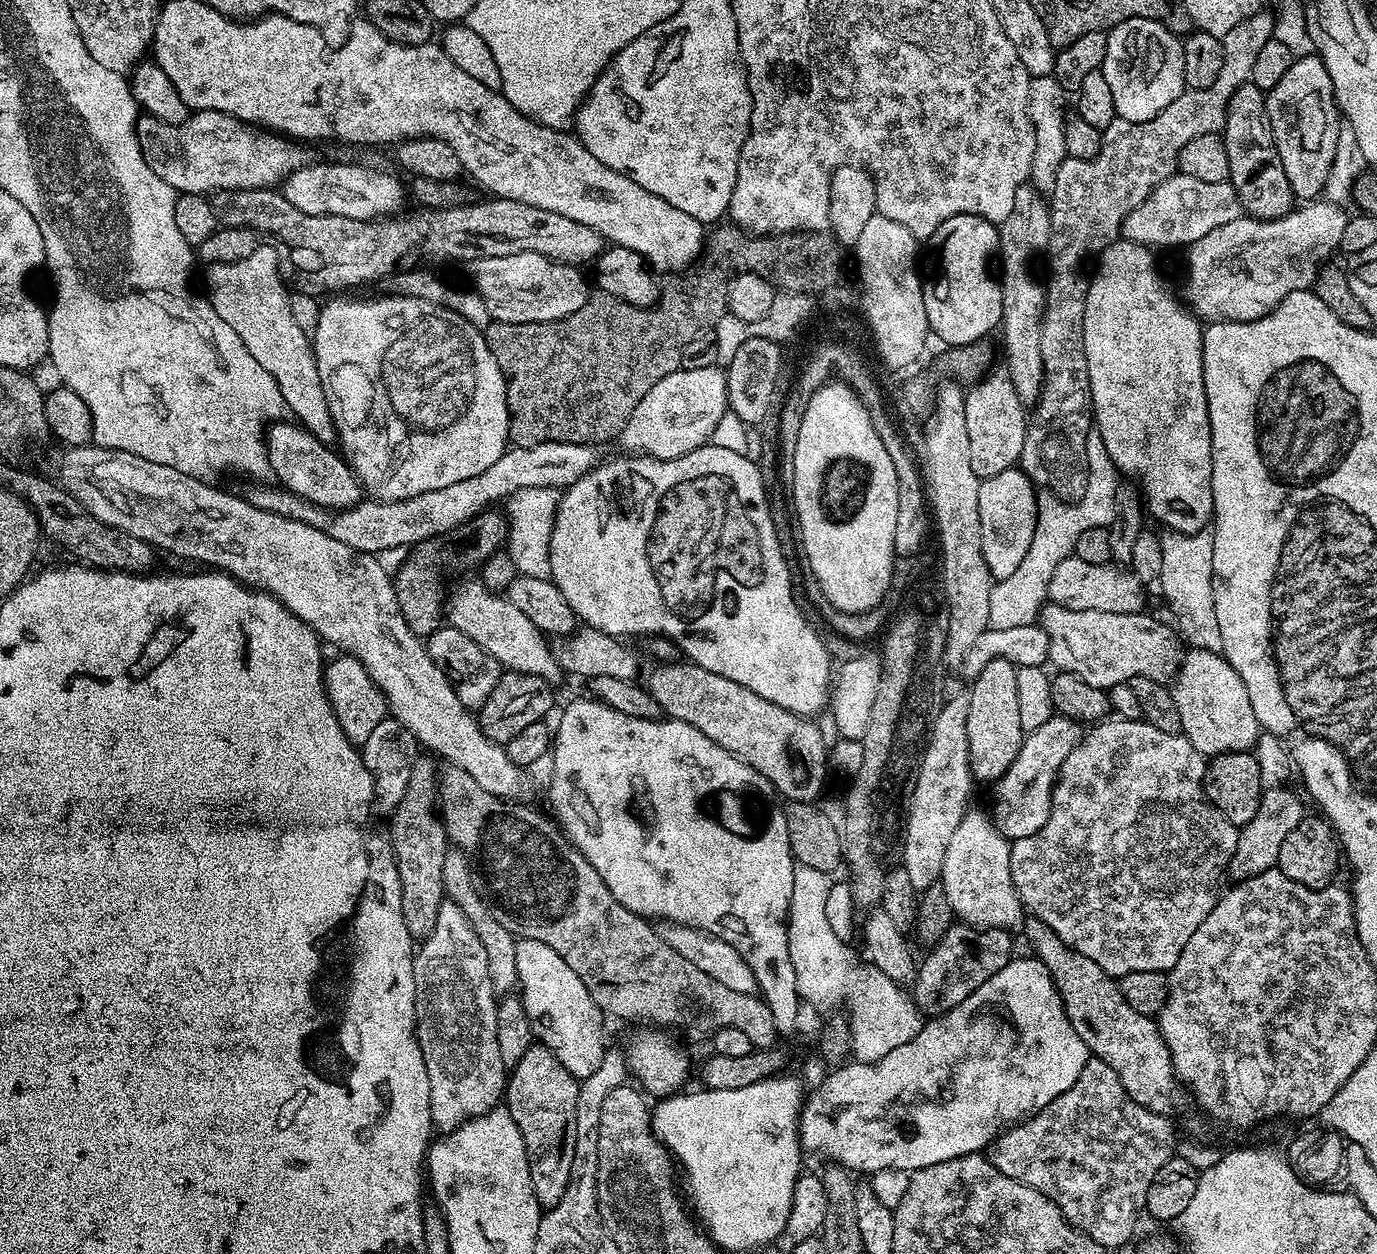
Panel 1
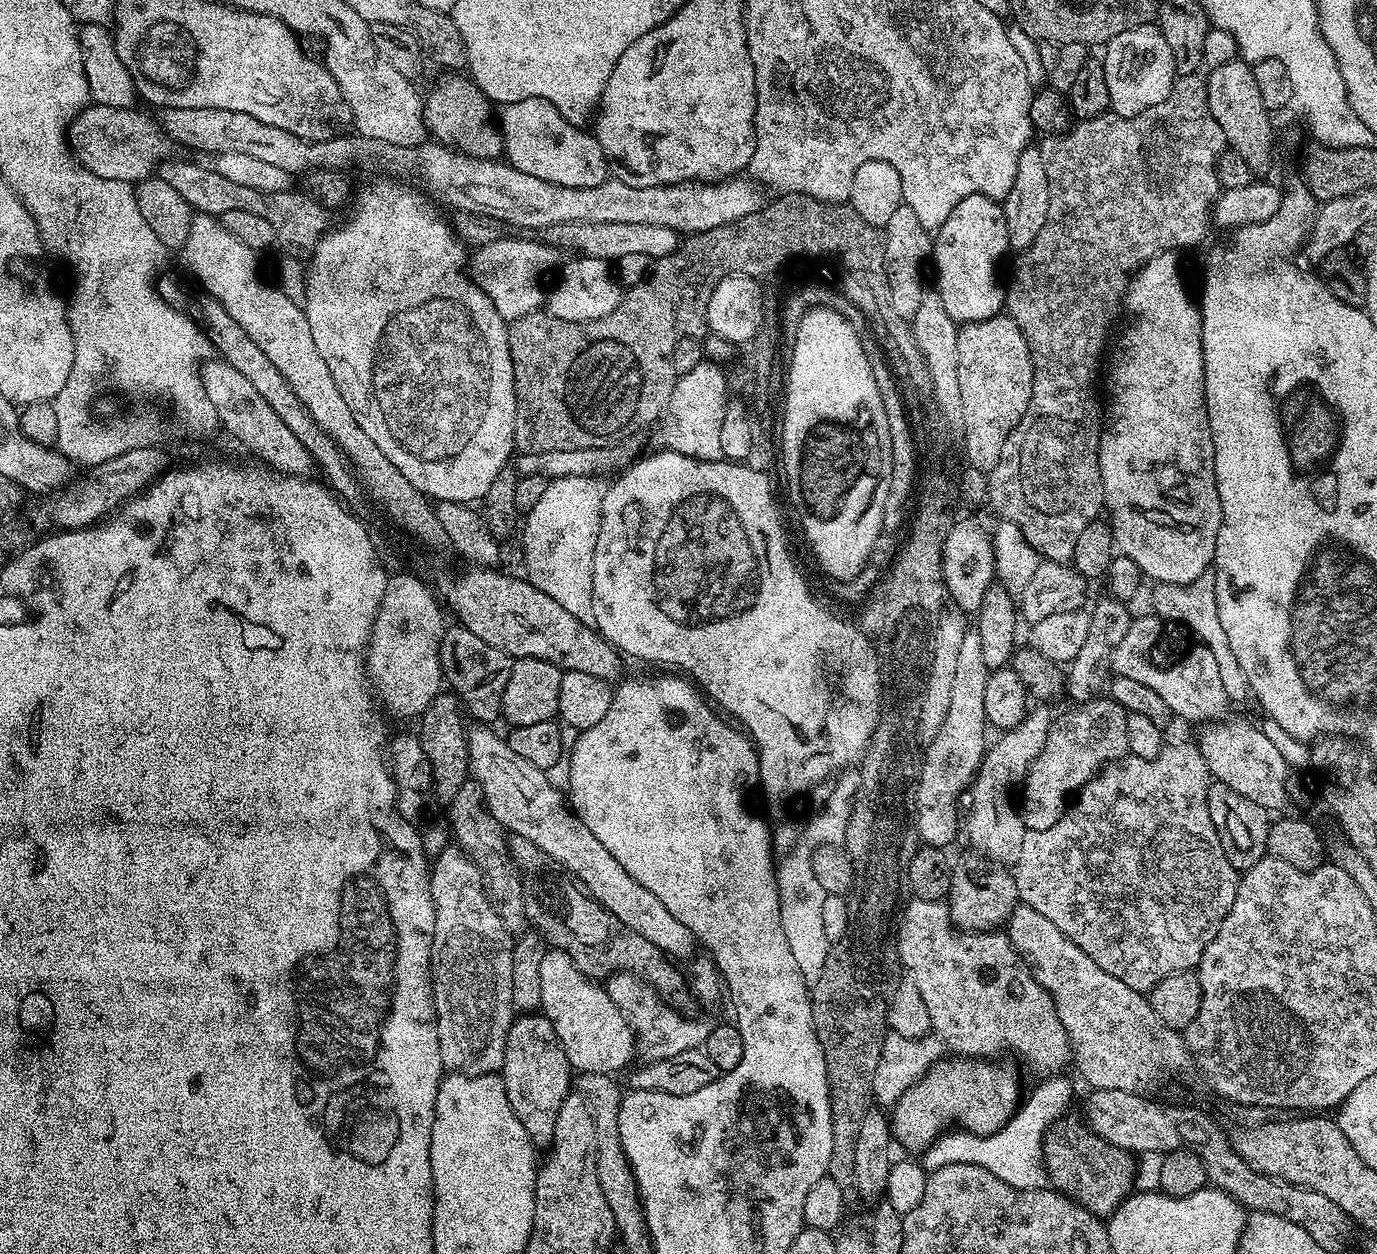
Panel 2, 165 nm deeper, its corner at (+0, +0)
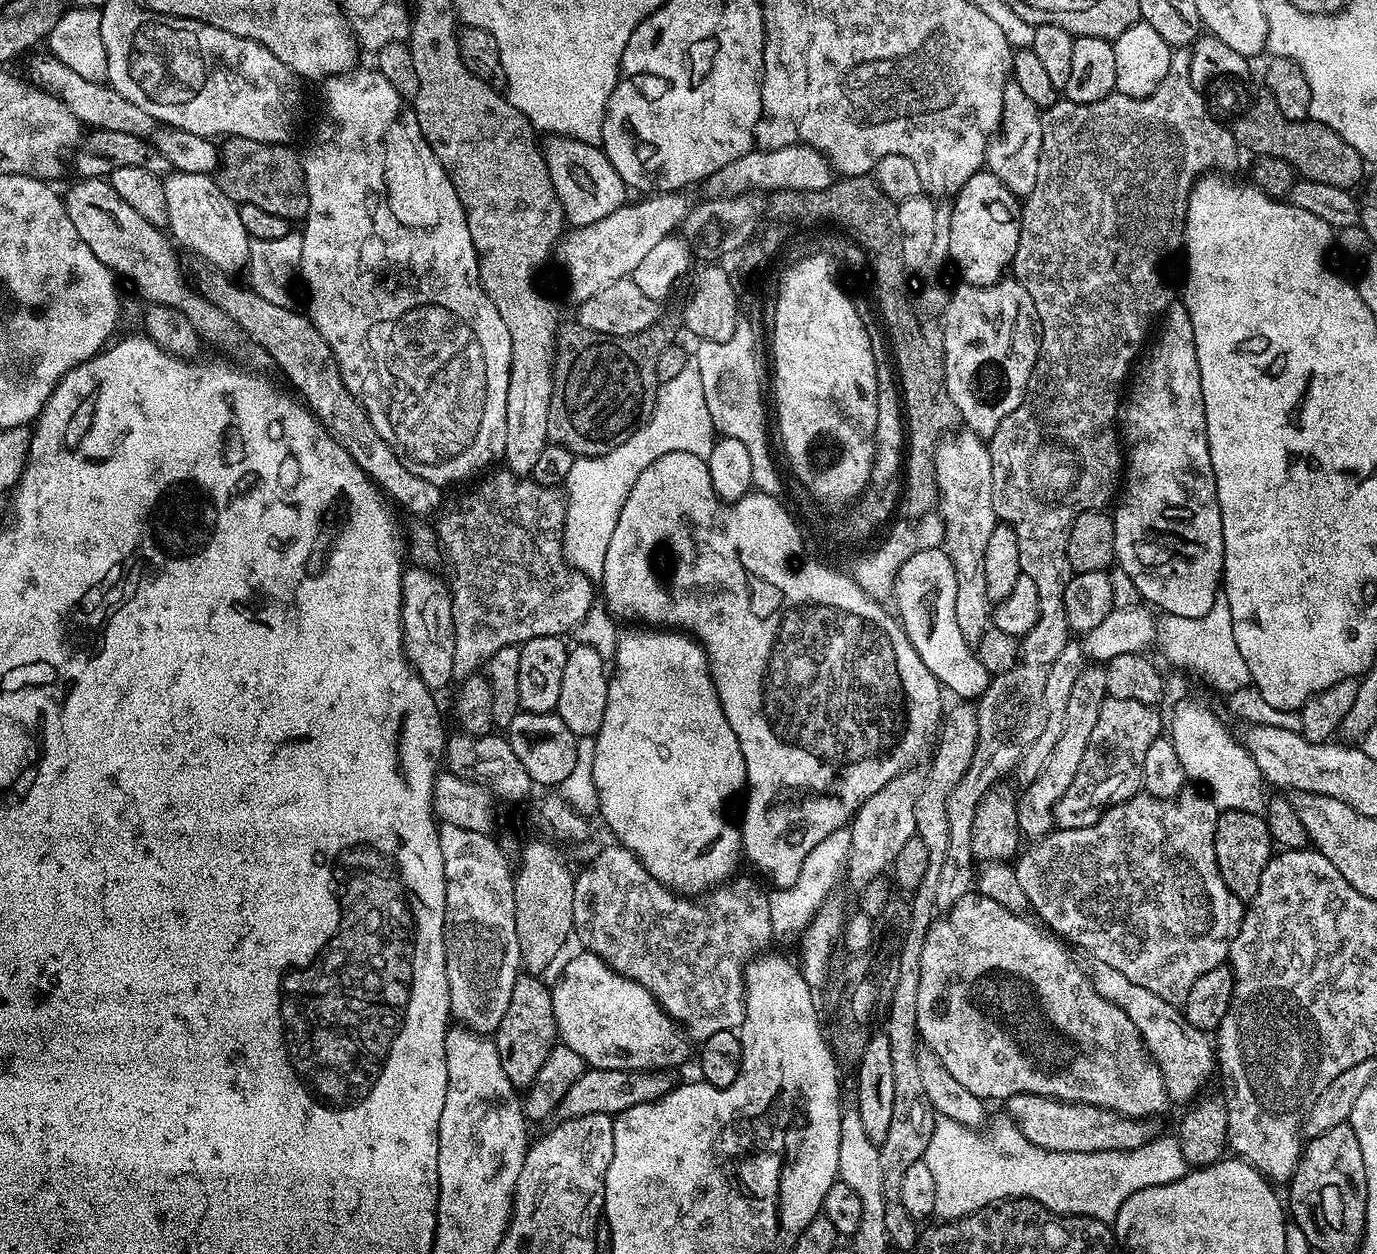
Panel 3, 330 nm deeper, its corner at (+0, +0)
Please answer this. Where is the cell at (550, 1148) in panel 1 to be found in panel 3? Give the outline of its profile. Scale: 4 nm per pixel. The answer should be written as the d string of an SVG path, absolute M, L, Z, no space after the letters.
M517 975L514 990L510 994L510 1006L494 1033L502 1070L506 1070L506 1078L510 1078L517 1090L527 1089L538 1074L542 1062L546 1062L546 1058L558 1043L556 1019L552 1009L552 990L542 981L540 976Z

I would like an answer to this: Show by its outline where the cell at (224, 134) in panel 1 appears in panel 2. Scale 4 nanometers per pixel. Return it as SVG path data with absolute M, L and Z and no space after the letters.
M92 102L76 115L68 130L68 142L81 168L98 174L98 178L103 180L121 180L132 184L149 179L157 171L158 165L169 159L171 152L168 151L173 151L174 145L164 133L164 129L153 117L151 120L146 113L136 111L135 107L115 108Z

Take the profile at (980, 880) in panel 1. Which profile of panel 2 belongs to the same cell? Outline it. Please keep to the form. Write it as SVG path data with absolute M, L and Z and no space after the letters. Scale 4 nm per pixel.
M1033 707L1021 724L1001 731L997 735L1000 737L985 747L980 769L971 785L972 805L968 812L966 808L966 832L968 828L968 840L972 843L969 845L995 864L1015 866L1018 854L1022 854L1022 838L1026 829L1014 797L1028 776L1034 758L1038 758L1038 754L1042 754L1042 746L1046 746L1046 738L1054 723L1054 715L1048 708L1051 707Z

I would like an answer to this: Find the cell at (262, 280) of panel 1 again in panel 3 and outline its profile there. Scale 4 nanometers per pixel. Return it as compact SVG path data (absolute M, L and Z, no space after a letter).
M173 171L163 177L166 194L167 231L177 245L182 244L197 252L218 272L236 274L248 263L248 242L250 237L242 226L242 218L236 201L222 191L212 176Z

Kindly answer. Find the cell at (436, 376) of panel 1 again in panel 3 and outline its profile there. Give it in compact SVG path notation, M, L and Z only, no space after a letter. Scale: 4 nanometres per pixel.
M368 67L369 69L359 68L341 71L340 75L327 77L323 81L324 113L321 114L320 121L316 124L316 133L313 134L312 141L308 144L308 149L302 152L304 181L308 191L308 214L302 221L302 258L300 259L298 276L301 281L304 279L304 284L308 287L306 315L318 330L318 334L322 334L322 338L326 338L326 346L330 346L330 350L338 362L338 370L342 374L342 382L346 386L346 390L350 390L350 394L354 394L354 398L360 400L360 404L366 410L370 422L374 422L374 430L378 430L378 434L382 434L382 438L392 447L394 454L398 454L398 458L406 466L406 470L411 470L414 474L418 474L418 478L426 478L426 482L434 482L441 486L456 484L459 480L469 479L468 481L471 481L473 478L479 477L485 470L491 469L493 467L491 464L495 460L499 461L506 450L506 390L510 386L510 362L512 361L510 330L506 330L506 322L502 322L502 314L498 314L498 306L494 306L494 302L489 298L487 290L480 285L478 257L476 257L476 251L474 250L474 242L470 238L470 226L466 222L464 207L450 182L450 178L446 174L446 170L442 166L442 162L438 162L434 150L430 150L430 146L418 126L415 107L405 100L402 94L398 94L398 90L394 90L394 86L390 86L390 82L386 82L386 78L382 78L380 72L373 70L371 67Z

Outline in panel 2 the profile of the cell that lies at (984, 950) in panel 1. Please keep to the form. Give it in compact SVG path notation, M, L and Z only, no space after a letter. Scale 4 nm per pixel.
M968 850L960 861L957 859L953 863L946 903L950 918L961 932L994 932L1003 929L1019 898L1016 877L1005 865L995 864L975 850Z

